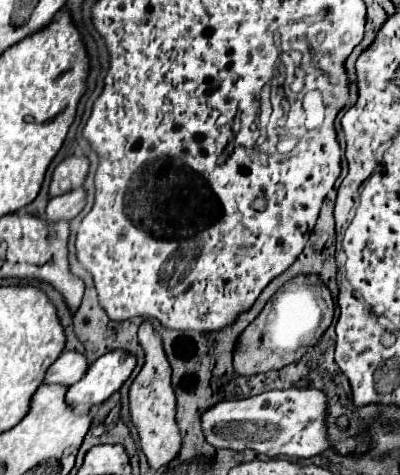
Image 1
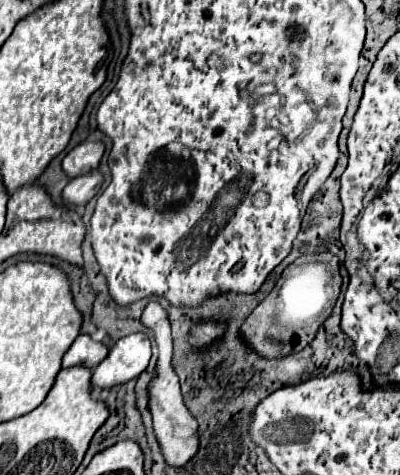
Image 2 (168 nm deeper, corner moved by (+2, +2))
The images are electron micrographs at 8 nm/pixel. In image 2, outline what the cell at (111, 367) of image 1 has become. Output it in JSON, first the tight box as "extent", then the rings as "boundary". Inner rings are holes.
{"extent":[92,333,152,389],"boundary":[[[134,333],[116,341],[108,357],[92,371],[92,389],[110,389],[136,379],[152,357],[150,339],[144,333]]]}

